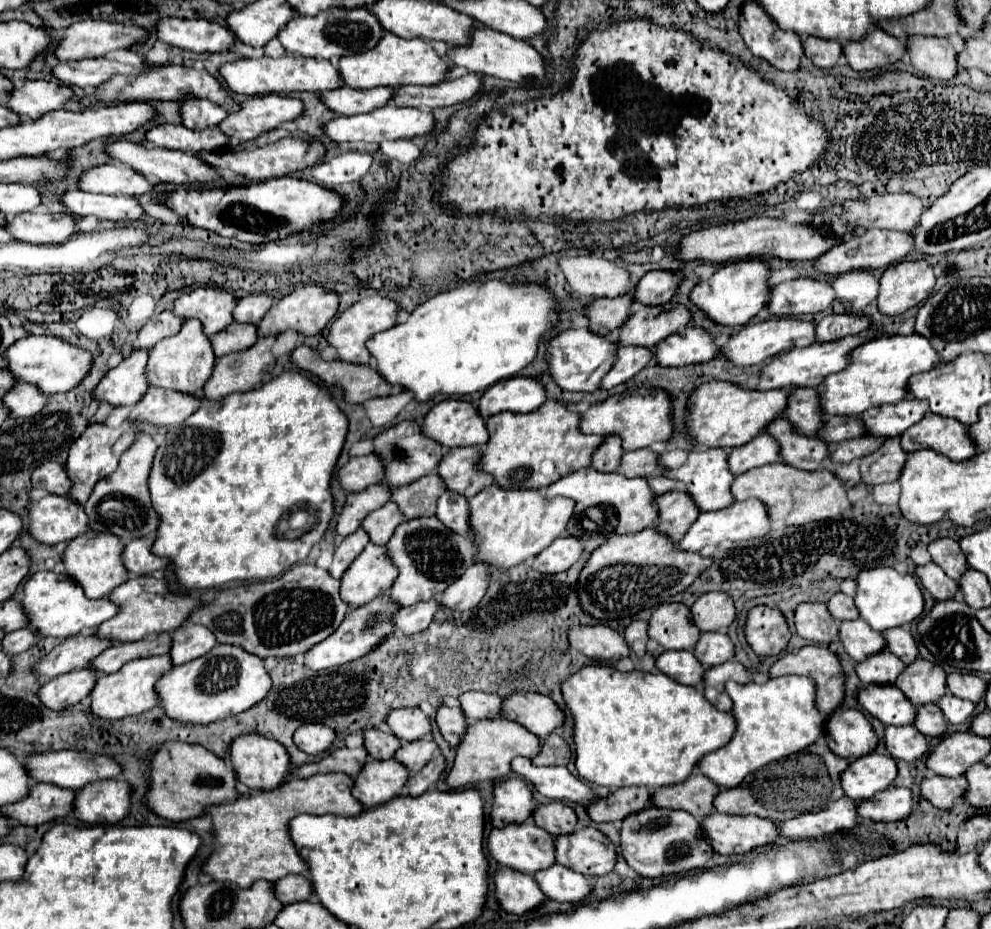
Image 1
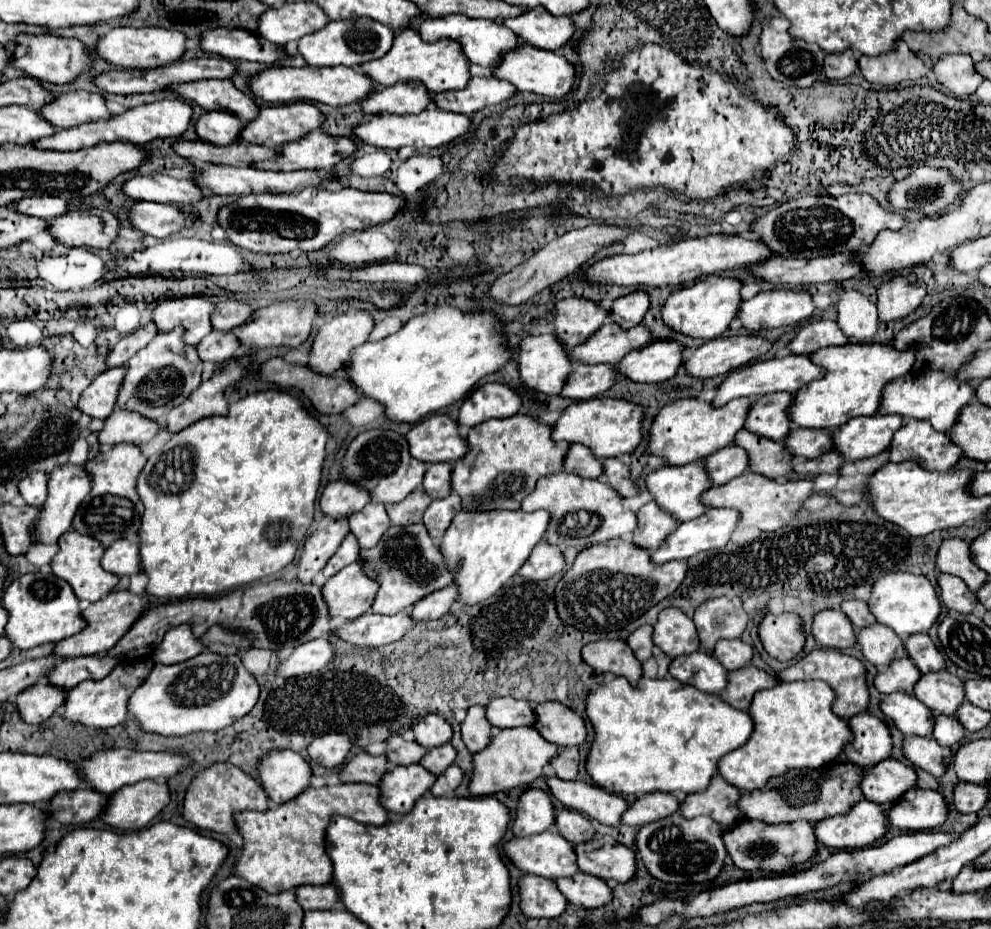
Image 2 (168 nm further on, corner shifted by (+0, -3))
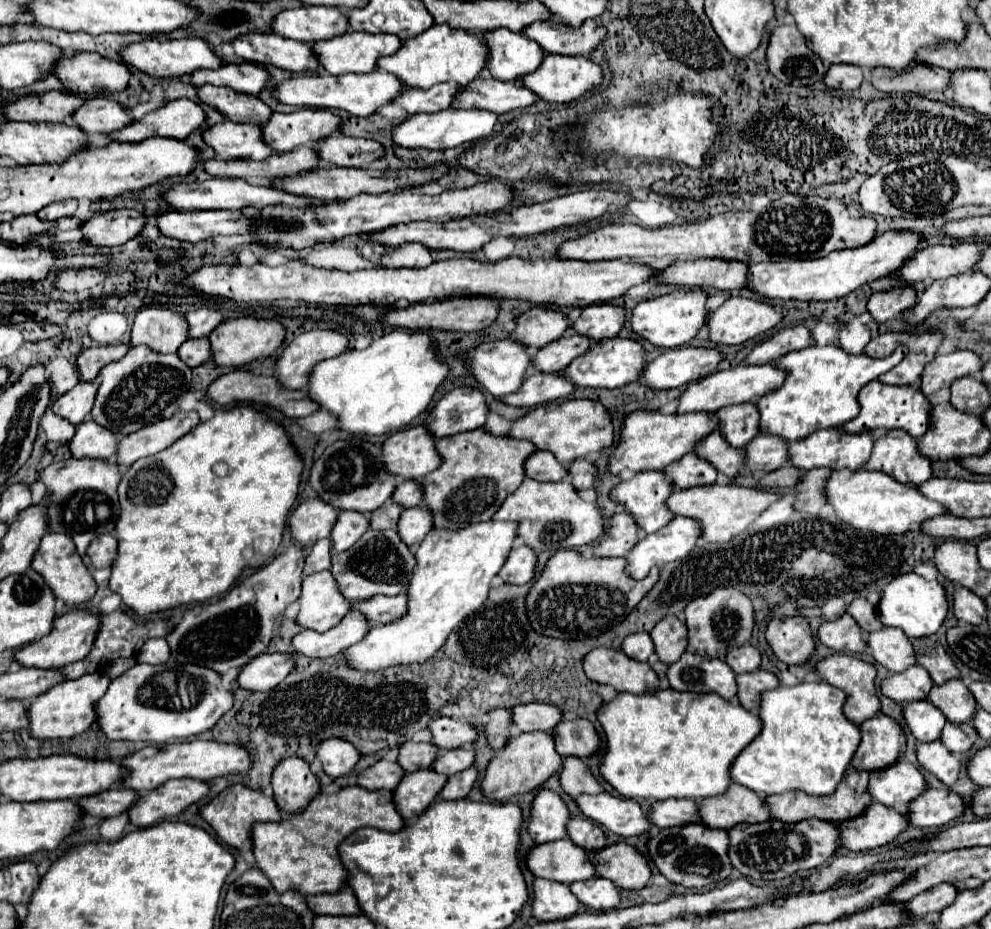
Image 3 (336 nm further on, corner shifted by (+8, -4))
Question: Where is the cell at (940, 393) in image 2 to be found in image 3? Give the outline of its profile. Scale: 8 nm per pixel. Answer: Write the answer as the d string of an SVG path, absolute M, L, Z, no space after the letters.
M870 381L864 385L858 393L858 405L860 413L840 429L846 433L864 433L864 431L874 431L874 429L902 429L910 433L910 437L918 439L926 433L930 425L930 403L922 395L920 389L908 387L908 385L884 385L880 381Z

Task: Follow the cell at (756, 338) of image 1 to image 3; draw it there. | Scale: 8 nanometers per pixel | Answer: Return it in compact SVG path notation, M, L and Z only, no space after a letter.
M666 349L662 355L644 365L640 381L650 389L674 389L714 373L722 359L724 355L716 349Z

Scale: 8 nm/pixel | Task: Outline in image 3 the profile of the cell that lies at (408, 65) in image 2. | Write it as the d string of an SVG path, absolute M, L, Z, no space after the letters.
M434 25L426 33L404 41L394 55L380 57L378 69L396 75L410 87L430 89L436 83L468 85L470 81L480 77L486 63L488 63L488 45L484 43L482 37L462 29L452 29L448 25Z

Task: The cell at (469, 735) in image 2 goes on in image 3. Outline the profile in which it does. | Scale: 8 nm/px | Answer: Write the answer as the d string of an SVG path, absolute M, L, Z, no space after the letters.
M494 709L490 713L490 723L486 725L486 735L490 745L496 751L502 751L506 741L510 739L510 727L512 727L512 711L510 709Z

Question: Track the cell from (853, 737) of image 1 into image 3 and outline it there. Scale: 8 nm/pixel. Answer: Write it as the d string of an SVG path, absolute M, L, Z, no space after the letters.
M876 715L860 725L862 743L852 759L854 769L880 771L894 765L906 749L902 727L888 715Z

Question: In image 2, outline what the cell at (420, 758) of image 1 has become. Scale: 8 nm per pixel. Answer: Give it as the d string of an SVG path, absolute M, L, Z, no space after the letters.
M442 744L438 748L426 750L426 756L422 756L420 766L424 766L428 772L434 772L436 776L442 774L456 758L456 750L450 744Z

